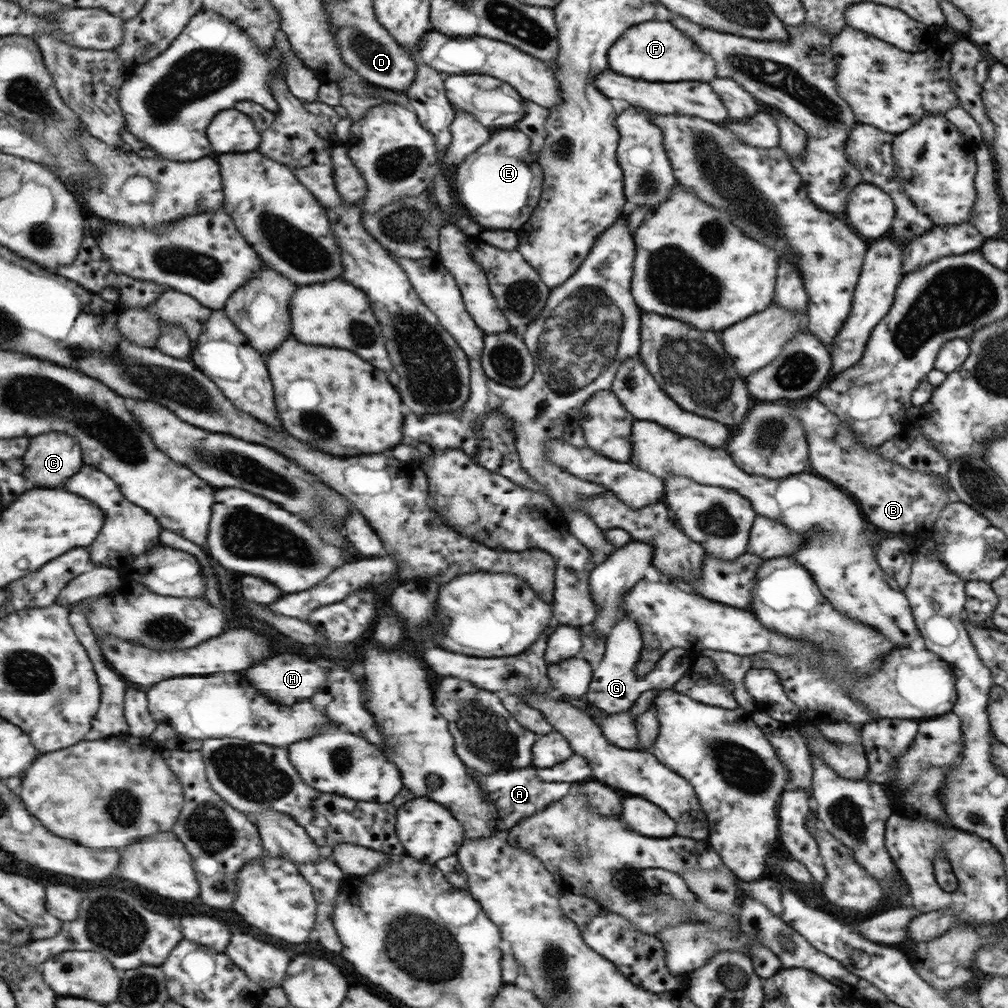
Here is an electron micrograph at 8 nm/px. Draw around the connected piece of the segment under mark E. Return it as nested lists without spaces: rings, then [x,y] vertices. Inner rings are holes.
[[[495,130],[488,142],[461,163],[461,172],[457,172],[457,192],[454,192],[452,170],[449,184],[452,196],[464,212],[469,212],[469,218],[477,222],[471,224],[471,228],[516,232],[527,222],[531,210],[539,202],[542,183],[541,167],[530,152],[530,145],[528,136],[519,130]]]

